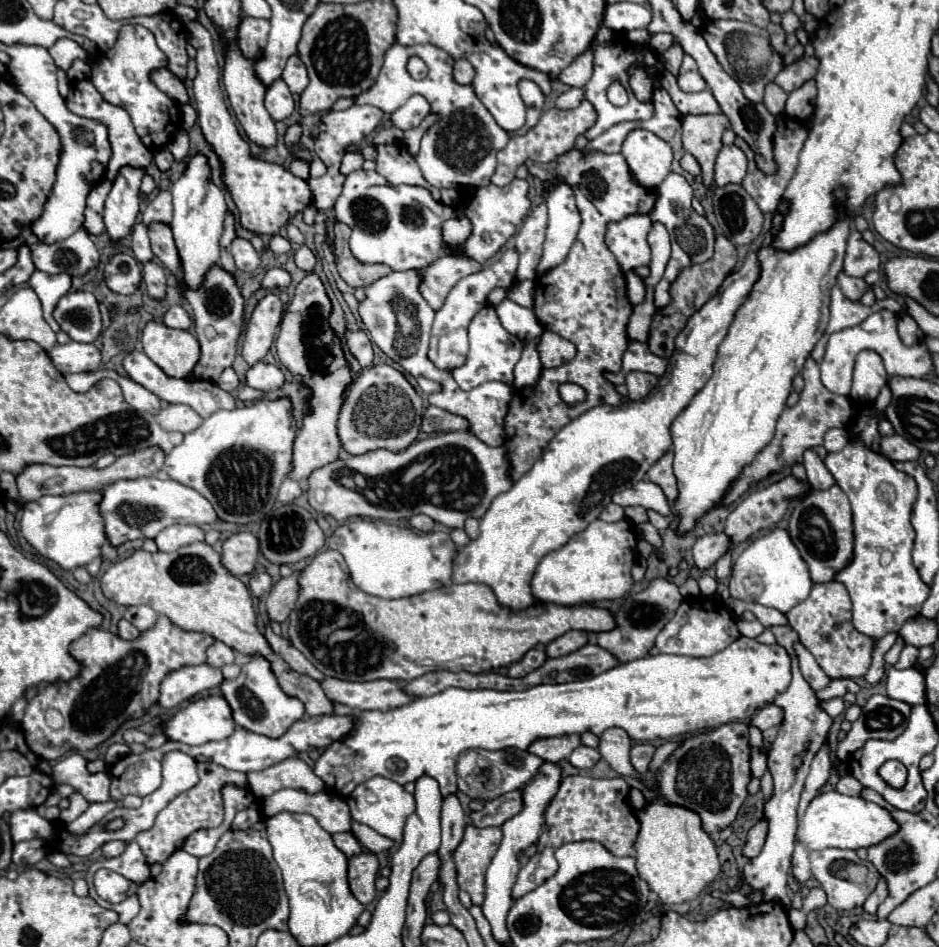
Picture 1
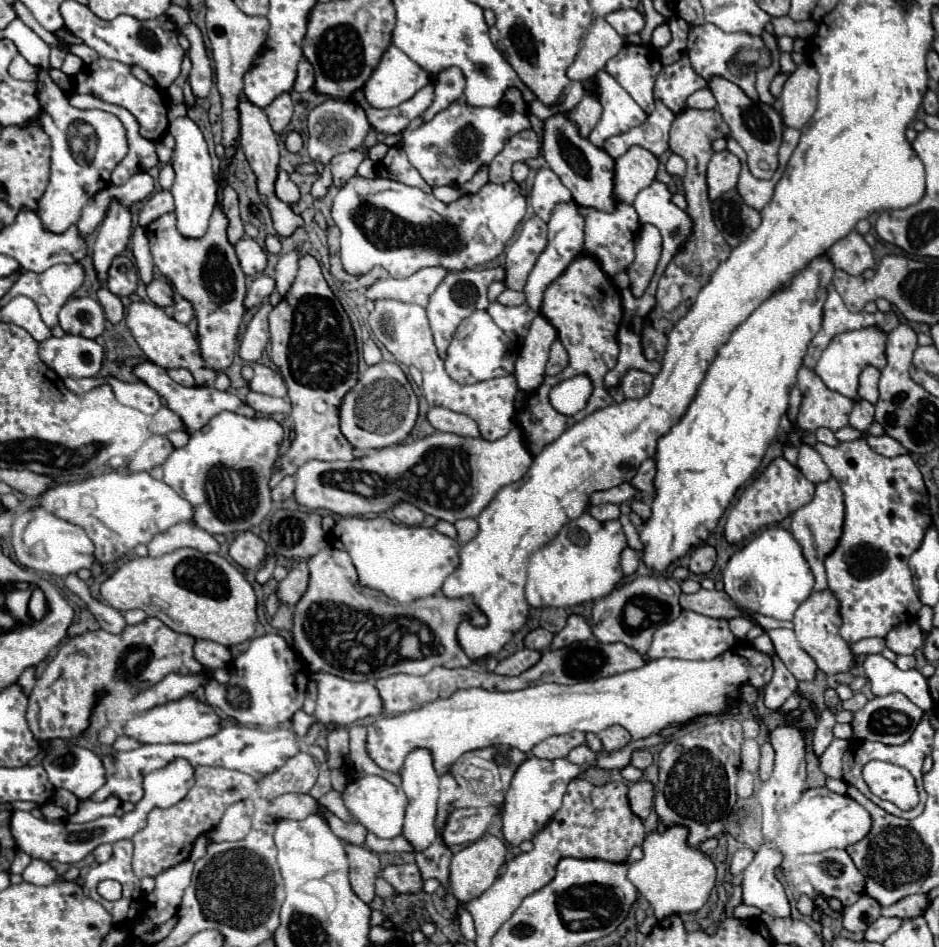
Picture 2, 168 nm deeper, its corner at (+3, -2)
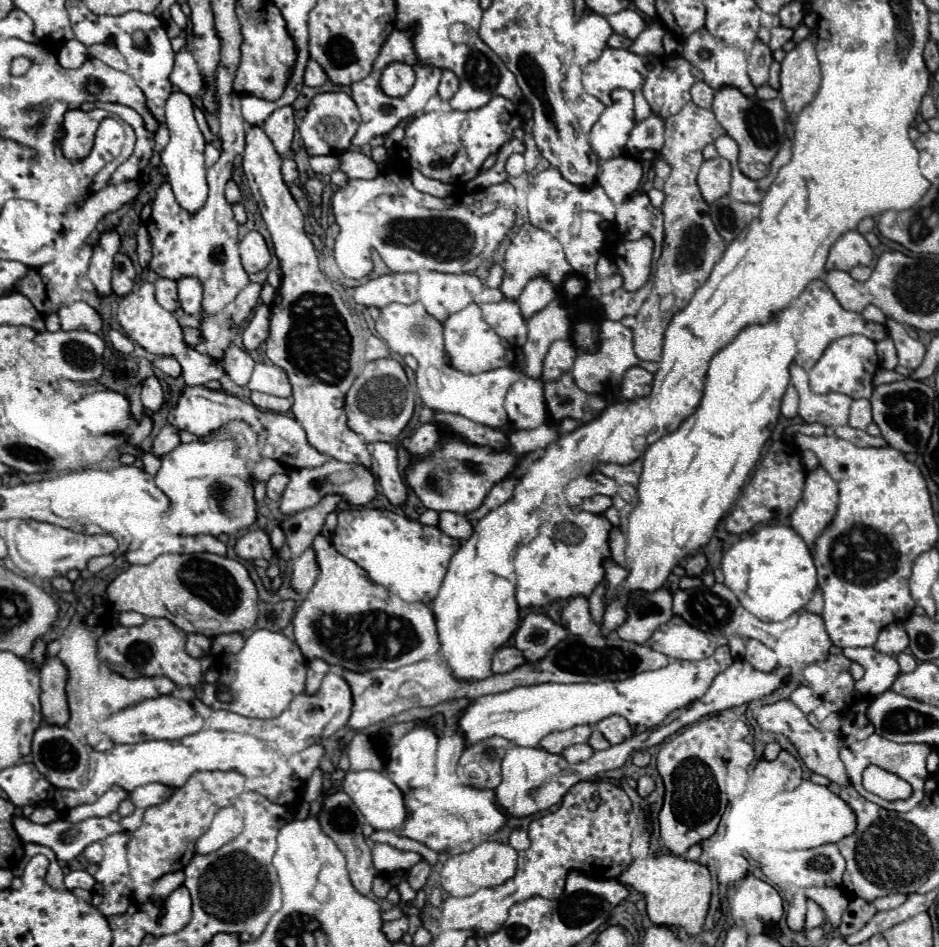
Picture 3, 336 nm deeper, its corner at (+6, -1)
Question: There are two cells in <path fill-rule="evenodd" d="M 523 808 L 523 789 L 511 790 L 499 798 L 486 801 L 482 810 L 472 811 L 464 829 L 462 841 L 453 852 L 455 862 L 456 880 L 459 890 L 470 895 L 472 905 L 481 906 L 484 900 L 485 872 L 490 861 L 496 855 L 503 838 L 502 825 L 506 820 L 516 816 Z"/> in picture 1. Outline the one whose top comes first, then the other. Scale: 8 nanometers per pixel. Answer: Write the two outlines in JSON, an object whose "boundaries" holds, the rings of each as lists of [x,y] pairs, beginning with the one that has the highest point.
{"boundaries":[[[[523,789],[511,790],[499,798],[486,801],[482,810],[472,811],[468,822],[478,828],[502,827],[506,820],[516,816],[523,808]]],[[[468,822],[462,841],[453,852],[459,890],[470,895],[472,905],[483,904],[485,872],[502,838],[501,827],[478,828]]]]}

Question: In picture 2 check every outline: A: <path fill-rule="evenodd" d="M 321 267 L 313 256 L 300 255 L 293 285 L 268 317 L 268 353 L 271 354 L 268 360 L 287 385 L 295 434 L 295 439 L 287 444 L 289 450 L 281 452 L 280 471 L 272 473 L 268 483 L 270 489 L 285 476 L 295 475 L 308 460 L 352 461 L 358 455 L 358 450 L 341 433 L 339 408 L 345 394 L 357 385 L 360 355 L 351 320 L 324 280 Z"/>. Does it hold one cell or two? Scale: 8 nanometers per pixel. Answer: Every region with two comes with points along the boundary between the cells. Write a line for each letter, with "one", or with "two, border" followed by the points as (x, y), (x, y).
A: one

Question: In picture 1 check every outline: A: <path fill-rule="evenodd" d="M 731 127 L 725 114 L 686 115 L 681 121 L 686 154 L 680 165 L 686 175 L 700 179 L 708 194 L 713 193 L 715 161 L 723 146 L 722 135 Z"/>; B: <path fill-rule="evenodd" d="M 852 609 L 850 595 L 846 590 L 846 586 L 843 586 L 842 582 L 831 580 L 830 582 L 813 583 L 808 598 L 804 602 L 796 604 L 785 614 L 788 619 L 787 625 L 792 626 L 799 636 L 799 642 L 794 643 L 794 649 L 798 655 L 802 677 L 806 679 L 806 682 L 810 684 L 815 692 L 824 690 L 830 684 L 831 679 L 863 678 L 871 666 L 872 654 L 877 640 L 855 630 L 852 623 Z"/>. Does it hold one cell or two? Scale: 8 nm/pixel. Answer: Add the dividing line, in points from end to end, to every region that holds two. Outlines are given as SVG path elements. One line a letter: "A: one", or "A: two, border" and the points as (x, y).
A: two, border (686, 153), (688, 152), (700, 166), (700, 178)
B: two, border (799, 640), (815, 660), (830, 679)

